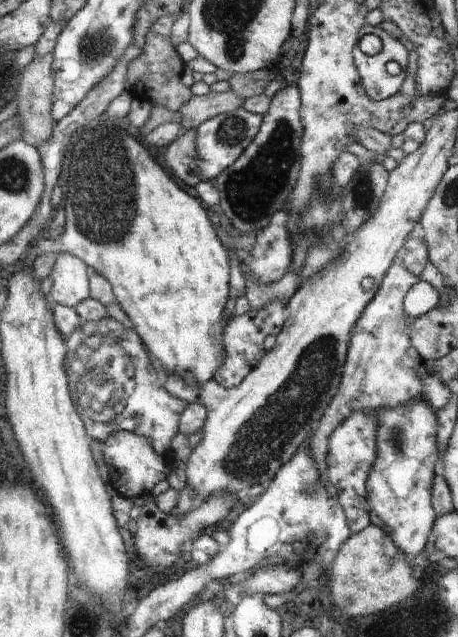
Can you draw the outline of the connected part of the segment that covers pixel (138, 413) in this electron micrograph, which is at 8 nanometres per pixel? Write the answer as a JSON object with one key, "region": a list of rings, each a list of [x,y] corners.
{"region":[[[112,317],[97,322],[84,322],[78,330],[62,337],[67,347],[65,364],[71,395],[76,397],[76,391],[78,391],[78,407],[90,413],[90,419],[86,417],[86,413],[79,414],[90,439],[96,439],[102,443],[115,433],[130,432],[150,438],[157,454],[166,457],[167,460],[171,458],[171,439],[179,432],[180,415],[189,403],[179,397],[174,397],[166,391],[166,388],[163,388],[161,377],[154,369],[141,337],[135,331],[116,322]]]}

